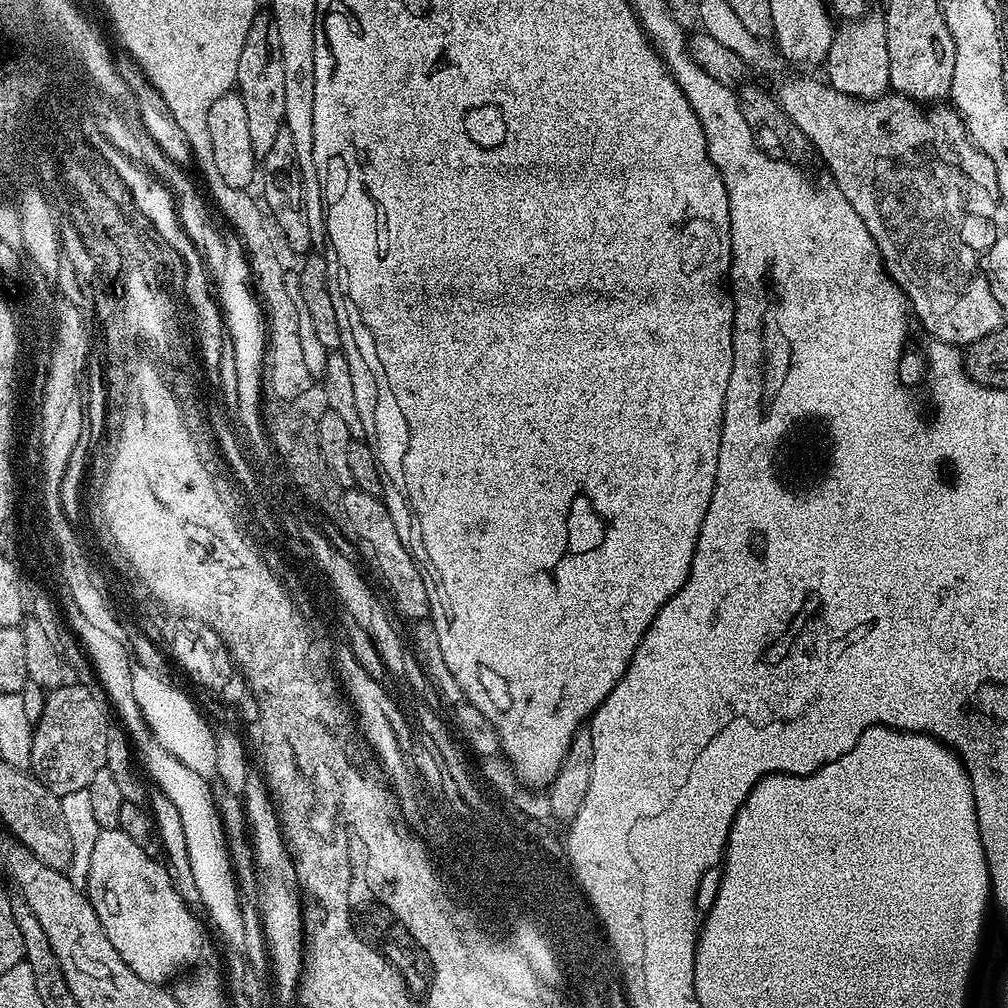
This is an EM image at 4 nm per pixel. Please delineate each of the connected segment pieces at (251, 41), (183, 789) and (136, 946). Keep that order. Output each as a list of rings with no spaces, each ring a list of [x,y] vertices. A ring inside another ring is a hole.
[[[257,14],[250,26],[250,34],[246,34],[246,42],[242,46],[242,54],[238,58],[238,74],[235,91],[240,93],[246,105],[247,127],[250,133],[250,146],[254,146],[257,158],[270,151],[280,132],[285,131],[284,115],[286,114],[286,74],[282,70],[282,54],[274,47],[274,21],[271,15]]]
[[[132,680],[130,686],[124,686],[124,696],[107,696],[106,700],[112,708],[120,715],[119,723],[125,733],[130,737],[139,759],[142,761],[142,768],[148,771],[148,776],[153,780],[155,787],[174,802],[179,817],[182,818],[183,833],[186,834],[187,850],[200,850],[190,853],[191,873],[194,874],[195,885],[200,889],[201,898],[214,898],[218,890],[218,878],[226,878],[226,870],[232,870],[232,866],[226,866],[230,862],[228,843],[224,827],[220,821],[220,812],[216,809],[216,799],[212,793],[212,784],[202,774],[194,774],[190,766],[178,762],[158,738],[150,730],[145,722],[142,710],[138,706],[138,698],[132,697]],[[144,759],[144,764],[143,760]],[[210,866],[210,868],[208,868]]]
[[[120,828],[100,831],[90,857],[86,895],[94,906],[94,914],[98,914],[98,922],[102,922],[102,930],[106,930],[106,938],[110,938],[114,950],[118,950],[122,962],[126,962],[138,978],[161,986],[187,973],[202,956],[198,940],[194,940],[194,926],[190,926],[190,918],[186,916],[191,910],[168,908],[170,885],[165,865],[157,857],[144,853]]]

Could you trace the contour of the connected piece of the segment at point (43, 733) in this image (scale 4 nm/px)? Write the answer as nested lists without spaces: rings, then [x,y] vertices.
[[[66,682],[45,695],[42,714],[34,722],[30,772],[42,782],[42,786],[46,786],[46,790],[58,797],[87,788],[90,778],[106,767],[106,738],[110,721],[104,713],[101,697],[97,696],[80,684]]]

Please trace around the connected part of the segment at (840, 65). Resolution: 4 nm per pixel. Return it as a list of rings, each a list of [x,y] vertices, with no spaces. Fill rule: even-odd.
[[[865,14],[855,20],[850,20],[835,29],[832,45],[828,56],[824,59],[822,71],[825,72],[827,83],[847,96],[857,96],[860,100],[874,100],[883,96],[890,88],[890,49],[886,47],[886,22],[883,15]]]

